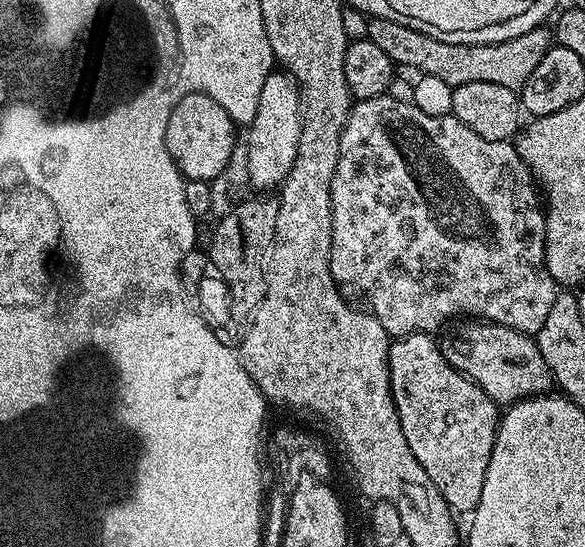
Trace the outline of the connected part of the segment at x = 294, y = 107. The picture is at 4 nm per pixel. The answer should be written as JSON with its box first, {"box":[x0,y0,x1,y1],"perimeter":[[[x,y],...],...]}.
{"box":[244,71,301,191],"perimeter":[[[274,71],[267,75],[267,79],[263,83],[263,92],[259,95],[259,107],[255,110],[255,119],[248,122],[249,142],[244,146],[247,151],[247,171],[251,175],[249,180],[249,188],[253,191],[273,191],[282,185],[287,179],[287,175],[291,171],[291,163],[295,163],[295,155],[299,155],[299,131],[301,130],[301,91],[297,88],[297,82],[284,71]]]}

